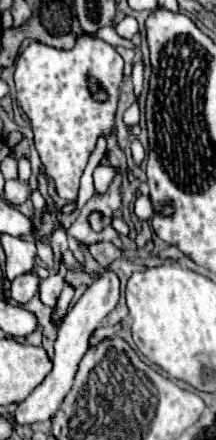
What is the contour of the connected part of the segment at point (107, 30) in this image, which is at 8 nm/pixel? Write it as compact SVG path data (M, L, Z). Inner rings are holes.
M108 25L108 27L102 27L98 33L96 33L96 37L100 37L100 39L104 39L106 43L110 43L110 45L122 45L122 47L130 47L130 49L136 49L136 45L132 43L132 41L128 41L128 39L122 39L122 37L118 37L118 33Z

